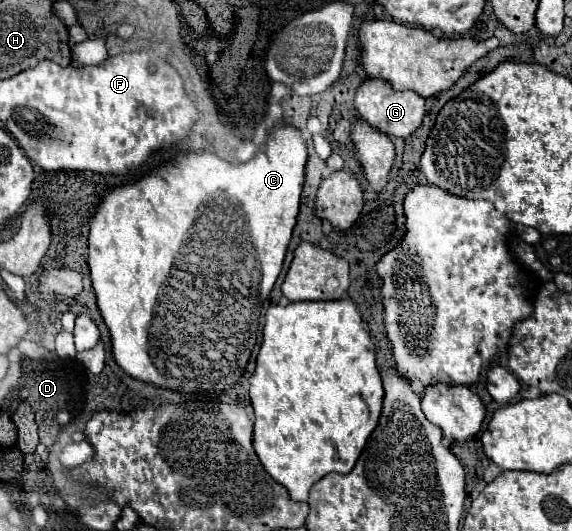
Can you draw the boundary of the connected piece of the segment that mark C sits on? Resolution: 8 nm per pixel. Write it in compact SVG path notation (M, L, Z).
M280 124L270 130L268 140L264 146L260 146L258 154L244 164L228 164L210 152L176 154L172 162L166 162L158 170L140 178L138 182L126 184L122 188L114 188L112 192L104 196L102 206L98 208L90 224L88 266L90 266L90 278L92 278L92 286L96 294L96 304L112 338L112 356L122 372L126 372L134 380L140 380L140 382L146 382L158 388L166 388L166 390L178 390L178 392L218 392L220 386L238 384L238 380L242 378L248 366L250 354L256 346L262 302L266 302L282 270L284 254L292 238L292 228L296 224L300 192L302 192L302 182L304 182L306 156L308 154L306 154L306 146L304 146L300 132L290 124Z

